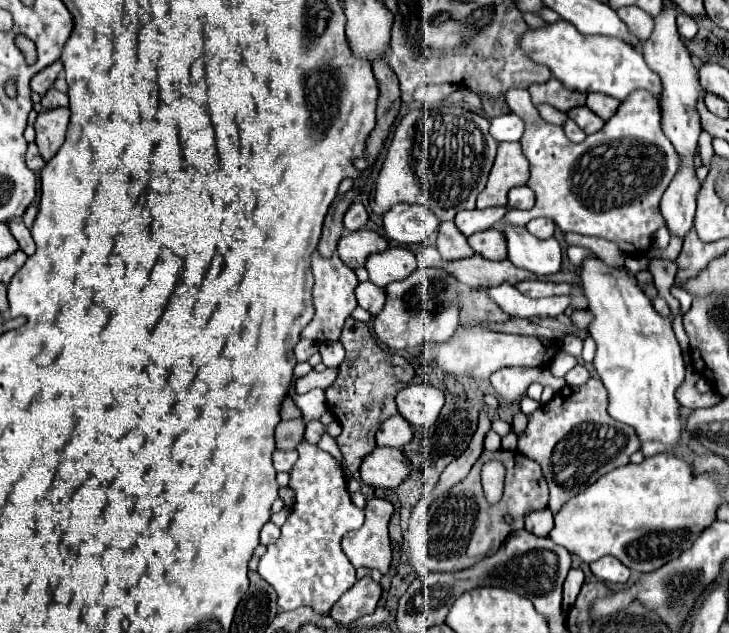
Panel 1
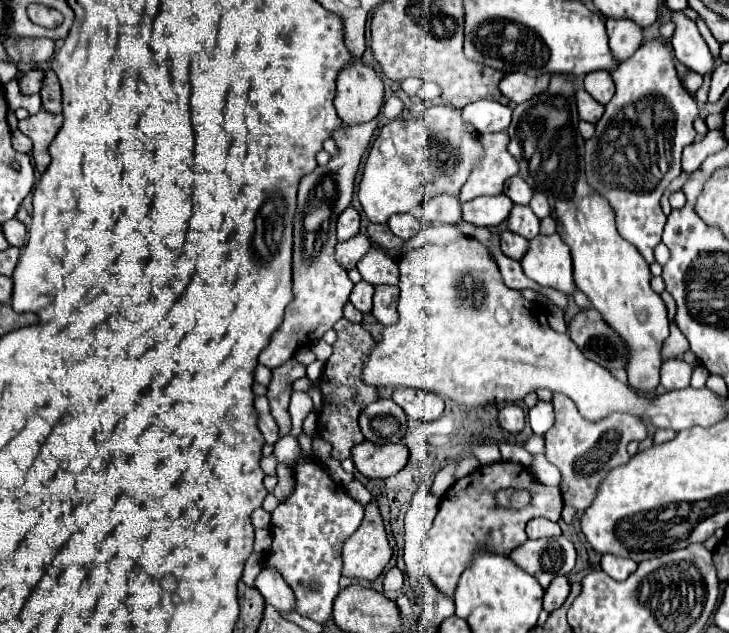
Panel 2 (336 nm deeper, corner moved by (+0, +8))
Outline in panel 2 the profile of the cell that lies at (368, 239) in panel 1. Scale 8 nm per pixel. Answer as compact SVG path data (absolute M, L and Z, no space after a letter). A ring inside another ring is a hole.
M357 234L353 238L349 238L347 242L339 242L335 246L335 256L337 256L337 262L345 268L345 270L351 270L357 266L357 262L369 252L371 248L371 242L365 234Z

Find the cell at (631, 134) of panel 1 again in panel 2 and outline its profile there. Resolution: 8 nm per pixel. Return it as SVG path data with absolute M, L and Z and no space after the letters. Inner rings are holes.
M643 42L629 60L613 68L611 78L617 92L605 106L595 136L585 142L587 182L613 206L619 234L653 264L653 250L661 242L665 226L659 198L669 182L681 174L681 150L697 136L693 120L699 110L695 98L685 92L677 78L673 56L665 42Z

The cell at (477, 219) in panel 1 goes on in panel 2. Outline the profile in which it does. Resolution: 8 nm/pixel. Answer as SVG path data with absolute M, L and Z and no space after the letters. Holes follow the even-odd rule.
M505 194L479 196L463 204L461 216L469 224L489 228L489 226L499 226L509 216L511 208L513 208L513 202Z

